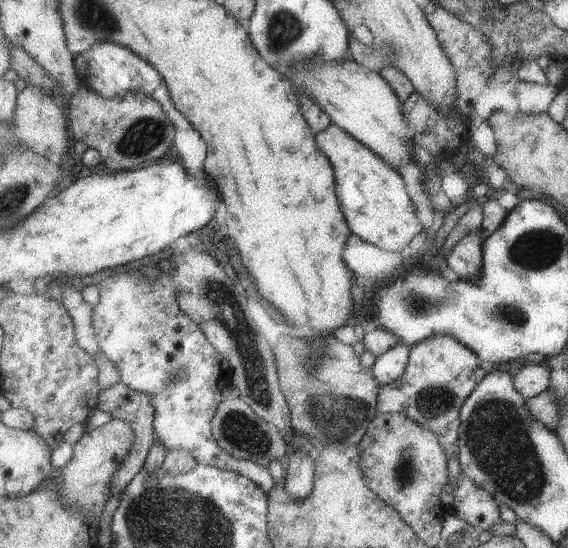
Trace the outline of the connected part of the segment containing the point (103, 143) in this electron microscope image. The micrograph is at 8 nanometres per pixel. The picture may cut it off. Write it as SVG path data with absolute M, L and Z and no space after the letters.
M83 83L67 108L67 116L69 135L73 142L82 141L88 148L98 151L100 164L114 170L114 173L132 171L149 160L162 160L172 145L175 145L178 132L162 104L152 96L144 92L128 92L126 96L114 96L106 100Z

